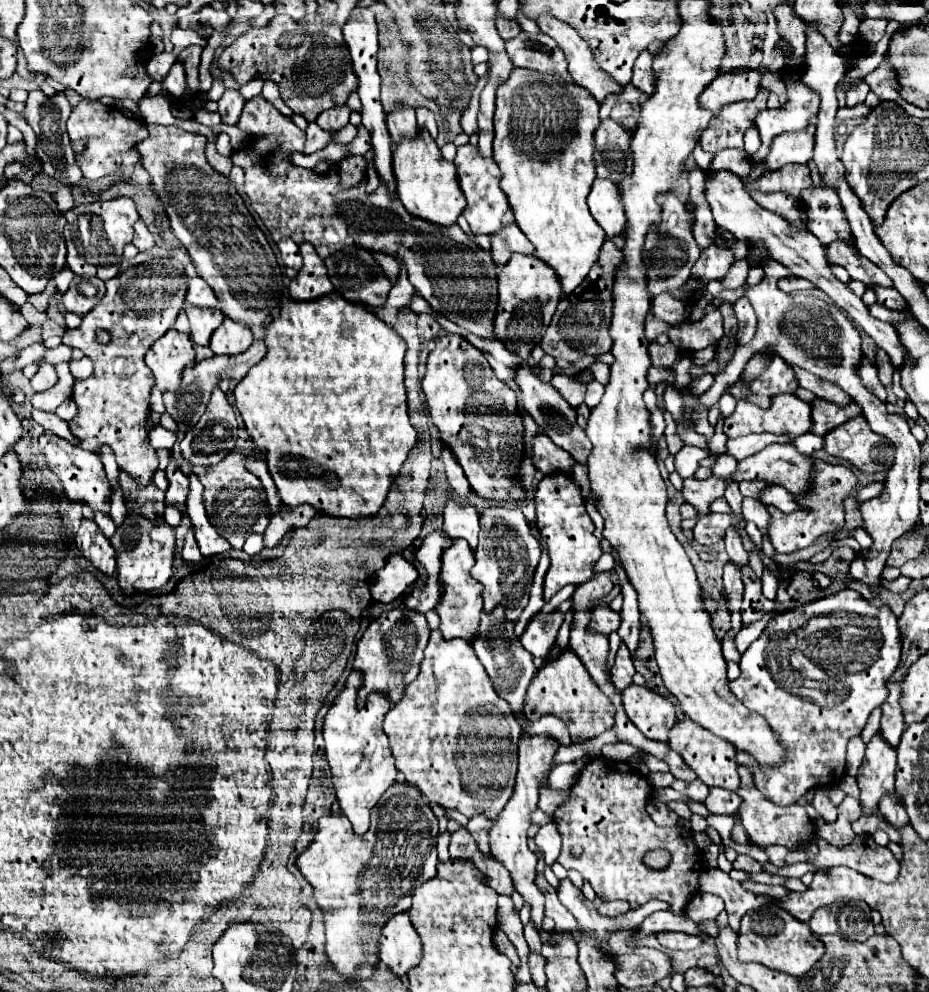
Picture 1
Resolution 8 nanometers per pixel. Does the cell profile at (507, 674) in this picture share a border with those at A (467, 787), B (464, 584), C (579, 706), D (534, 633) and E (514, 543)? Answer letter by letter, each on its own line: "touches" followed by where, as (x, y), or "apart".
A: touches (482, 666)
B: touches (478, 628)
C: touches (526, 691)
D: touches (525, 648)
E: touches (504, 613)

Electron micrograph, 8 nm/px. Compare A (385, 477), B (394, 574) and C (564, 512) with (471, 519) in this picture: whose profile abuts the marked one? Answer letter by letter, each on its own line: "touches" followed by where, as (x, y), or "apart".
A: apart
B: apart
C: apart

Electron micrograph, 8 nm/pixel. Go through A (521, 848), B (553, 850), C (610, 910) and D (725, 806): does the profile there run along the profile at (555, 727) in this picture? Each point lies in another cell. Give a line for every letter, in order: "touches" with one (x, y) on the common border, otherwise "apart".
A: touches (544, 733)
B: apart
C: apart
D: apart

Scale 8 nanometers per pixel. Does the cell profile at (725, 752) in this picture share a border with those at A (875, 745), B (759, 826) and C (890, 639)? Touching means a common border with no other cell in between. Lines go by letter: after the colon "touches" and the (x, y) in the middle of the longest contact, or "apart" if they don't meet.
A: apart
B: touches (739, 778)
C: touches (735, 758)

